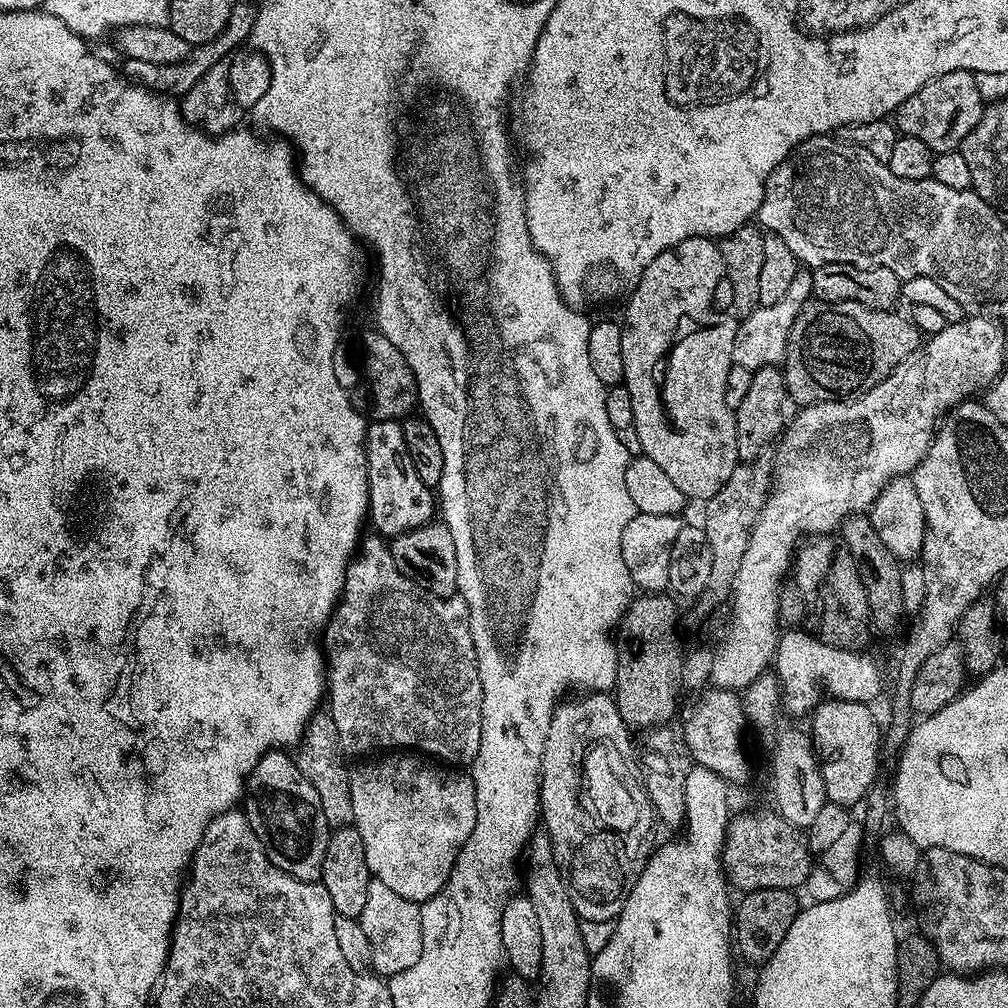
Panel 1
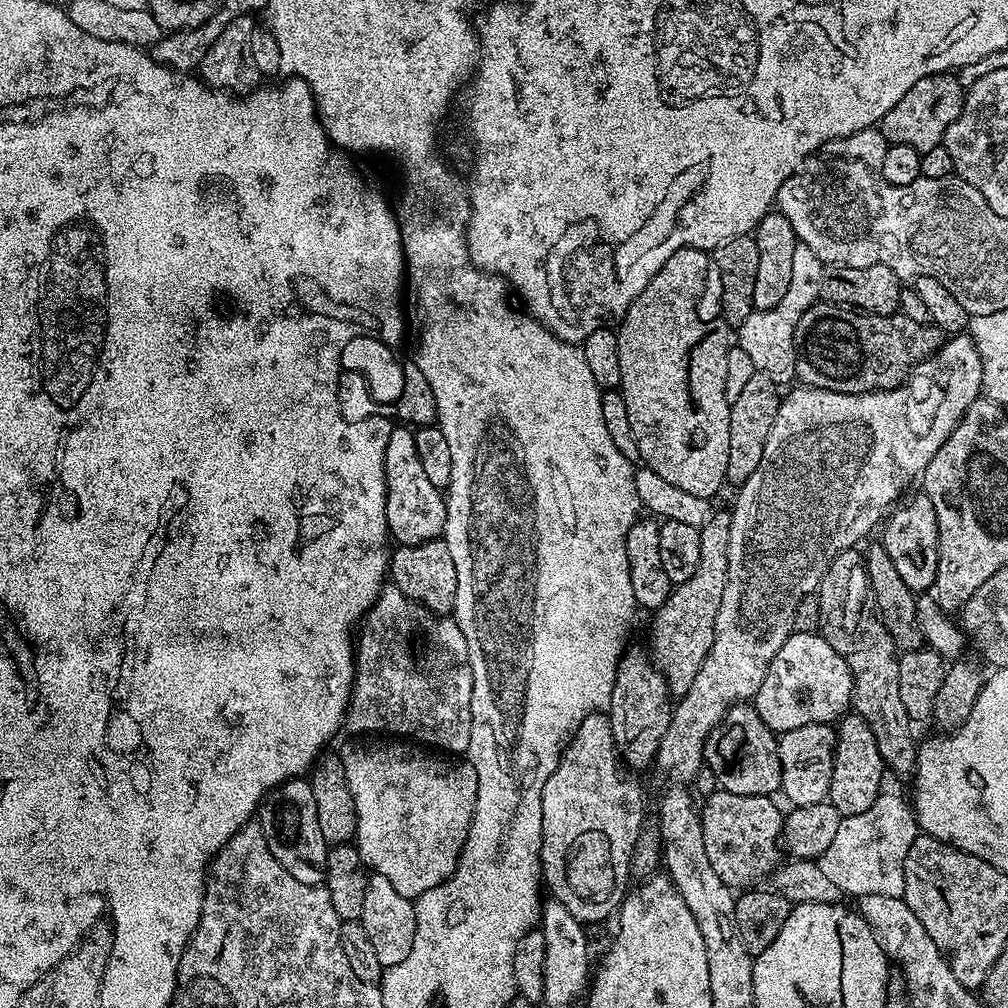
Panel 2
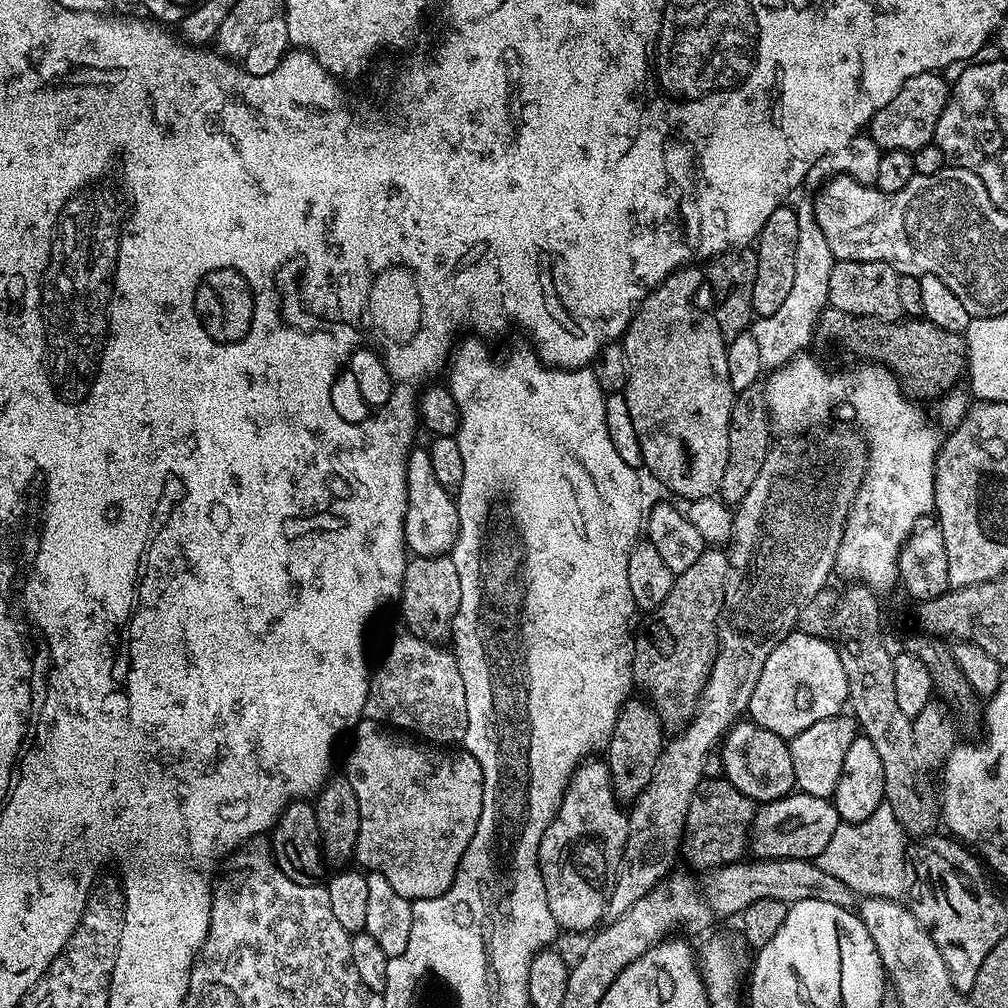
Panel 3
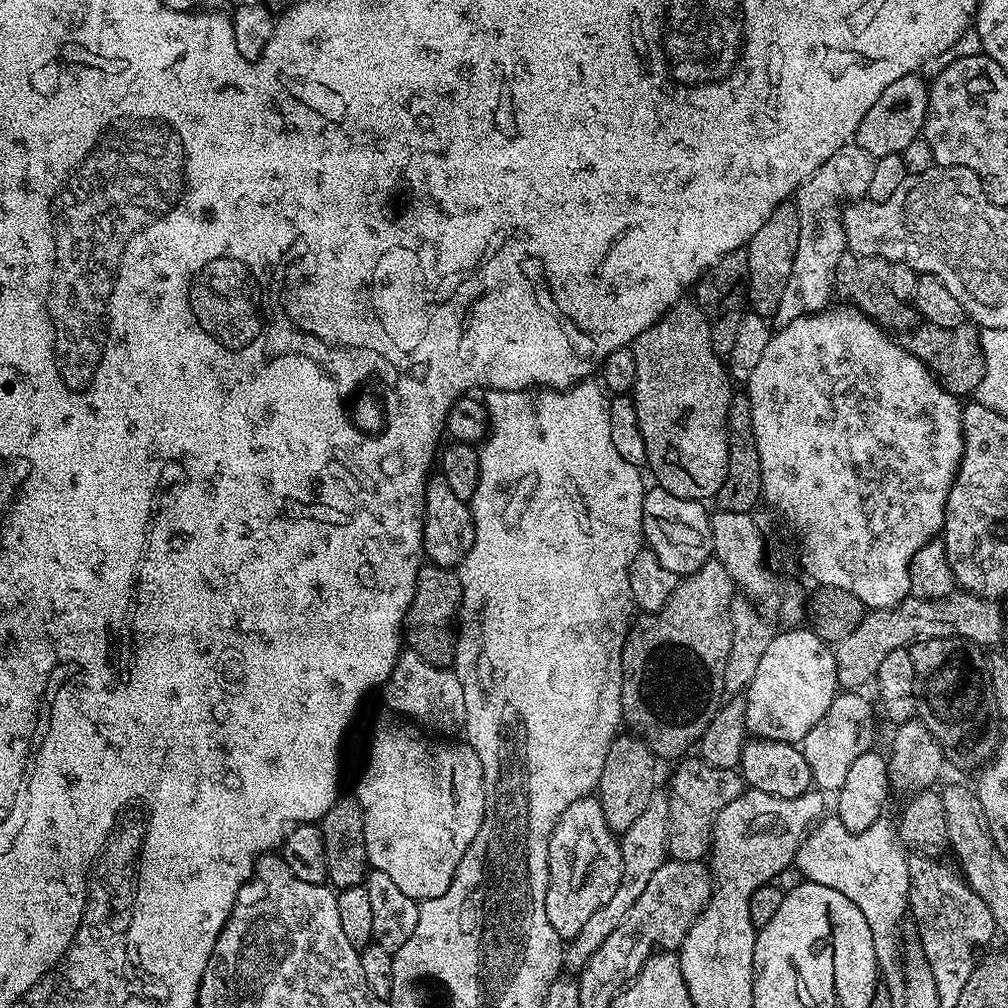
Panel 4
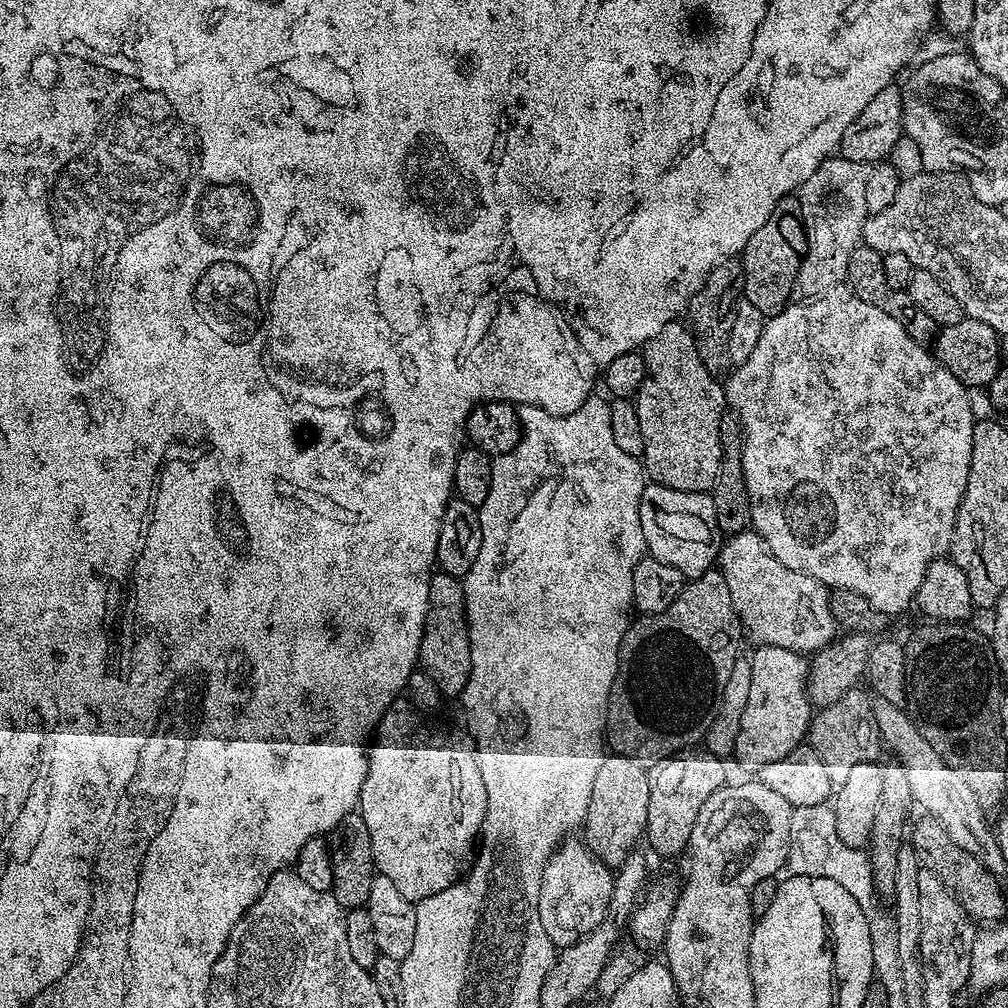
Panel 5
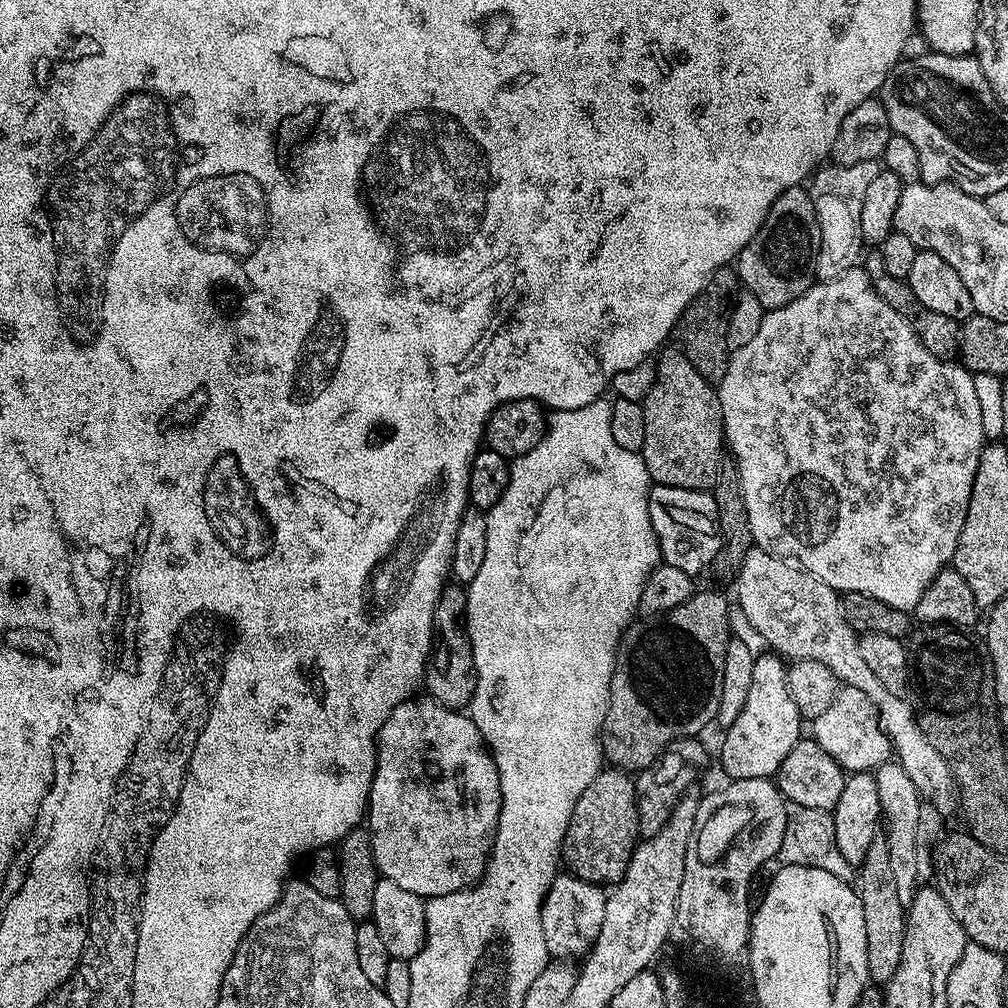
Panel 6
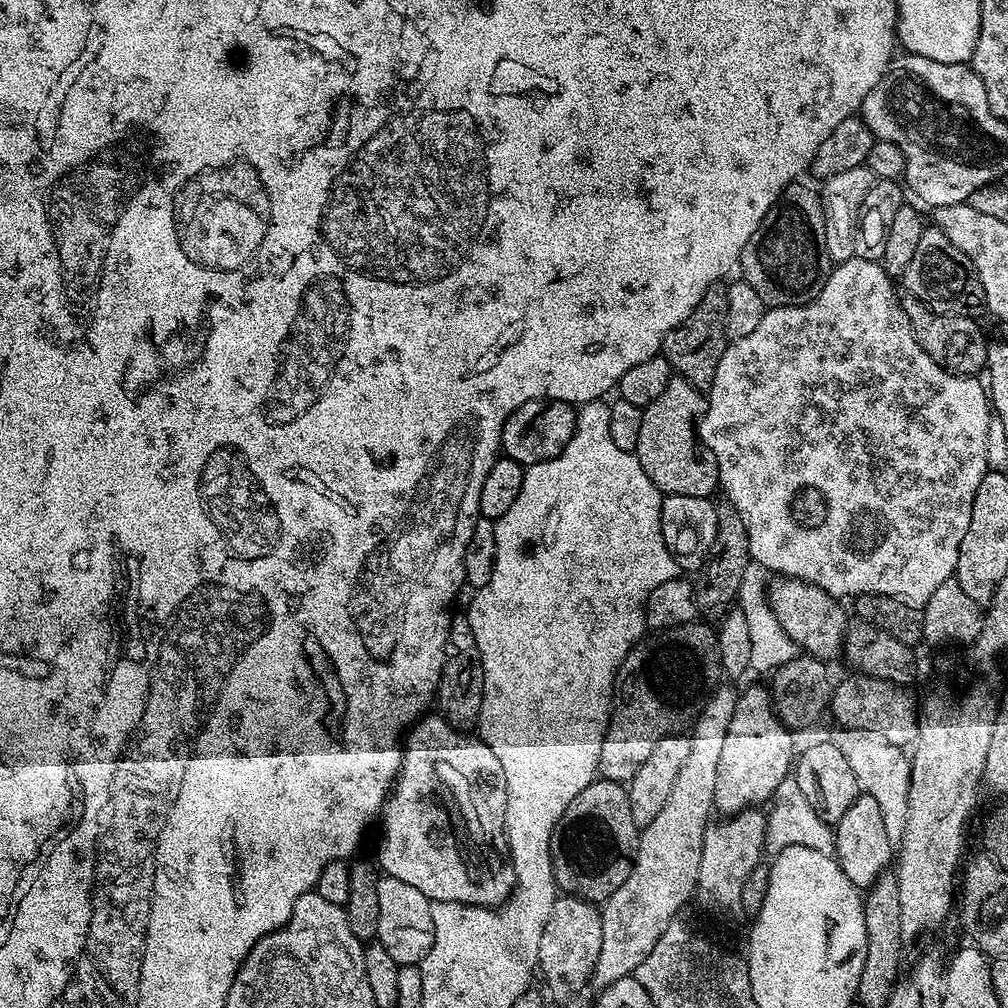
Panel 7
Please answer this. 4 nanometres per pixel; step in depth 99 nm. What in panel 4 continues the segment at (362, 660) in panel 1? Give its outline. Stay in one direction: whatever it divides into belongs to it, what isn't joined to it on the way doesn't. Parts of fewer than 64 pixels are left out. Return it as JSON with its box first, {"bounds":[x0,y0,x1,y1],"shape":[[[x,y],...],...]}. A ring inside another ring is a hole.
{"bounds":[382,650,466,733],"shape":[[[411,650],[401,651],[396,659],[394,670],[388,675],[387,682],[382,685],[383,692],[384,704],[392,711],[389,713],[400,718],[407,718],[421,729],[429,728],[429,730],[424,729],[429,733],[459,733],[464,727],[466,698],[462,698],[462,682],[458,682],[455,671],[434,666],[426,662],[426,658],[414,654]]]}

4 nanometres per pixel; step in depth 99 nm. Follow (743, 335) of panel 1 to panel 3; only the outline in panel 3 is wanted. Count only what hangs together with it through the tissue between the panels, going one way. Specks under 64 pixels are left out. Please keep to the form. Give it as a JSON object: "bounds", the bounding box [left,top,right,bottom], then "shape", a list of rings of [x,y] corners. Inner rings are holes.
{"bounds":[750,203,834,370],"shape":[[[797,203],[795,209],[798,218],[798,250],[794,258],[794,286],[790,286],[790,294],[777,312],[759,317],[750,328],[754,342],[758,342],[758,355],[768,370],[781,368],[807,349],[804,347],[814,340],[821,314],[829,307],[830,270],[834,263],[830,248],[822,238],[822,230],[812,212],[811,203]]]}

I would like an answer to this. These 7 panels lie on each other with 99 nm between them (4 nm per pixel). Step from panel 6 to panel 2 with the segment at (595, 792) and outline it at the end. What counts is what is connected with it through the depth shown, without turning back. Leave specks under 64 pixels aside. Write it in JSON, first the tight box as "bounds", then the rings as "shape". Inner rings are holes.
{"bounds":[606,647,674,772],"shape":[[[625,647],[606,715],[616,743],[616,755],[627,767],[629,764],[636,772],[653,767],[658,746],[662,746],[662,734],[666,734],[666,726],[670,726],[673,707],[674,697],[668,691],[668,682],[656,669],[652,657],[643,647]]]}

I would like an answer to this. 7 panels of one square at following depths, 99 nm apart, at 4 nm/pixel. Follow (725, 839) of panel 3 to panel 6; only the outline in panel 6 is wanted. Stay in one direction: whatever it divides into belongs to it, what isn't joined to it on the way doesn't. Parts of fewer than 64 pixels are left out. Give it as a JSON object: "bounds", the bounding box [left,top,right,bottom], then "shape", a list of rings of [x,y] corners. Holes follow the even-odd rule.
{"bounds":[635,738,708,838],"shape":[[[696,738],[675,740],[648,768],[643,768],[635,777],[636,801],[638,802],[638,822],[640,835],[647,838],[658,834],[670,818],[677,802],[689,791],[688,788],[700,776],[700,771],[708,764],[708,752]]]}

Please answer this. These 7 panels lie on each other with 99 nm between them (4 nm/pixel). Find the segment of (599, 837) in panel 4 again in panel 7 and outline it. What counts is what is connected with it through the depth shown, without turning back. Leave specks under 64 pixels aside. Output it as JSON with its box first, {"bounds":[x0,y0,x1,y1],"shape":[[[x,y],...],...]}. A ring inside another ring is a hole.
{"bounds":[538,895,602,1000],"shape":[[[561,895],[550,910],[550,922],[542,930],[538,946],[538,972],[544,975],[548,988],[560,1000],[576,996],[596,975],[598,954],[602,954],[601,909],[593,901]]]}

